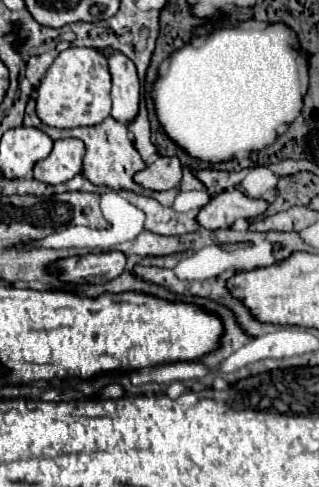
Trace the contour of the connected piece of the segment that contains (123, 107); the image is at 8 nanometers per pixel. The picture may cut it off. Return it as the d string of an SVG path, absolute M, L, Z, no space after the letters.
M101 50L101 52L109 60L109 72L111 72L111 80L113 80L111 116L117 118L119 122L129 124L137 116L139 92L141 92L135 64L117 50Z

